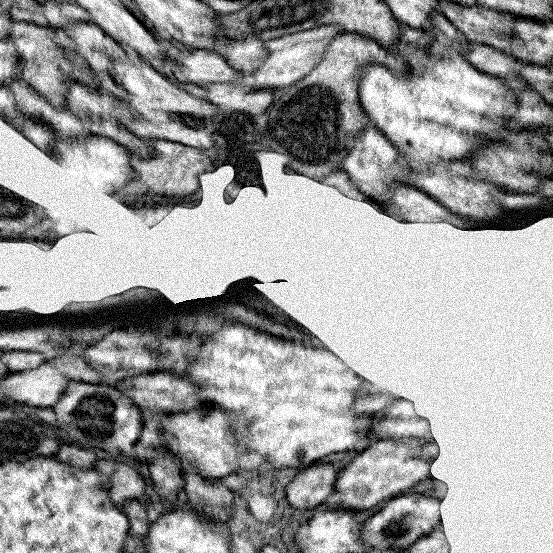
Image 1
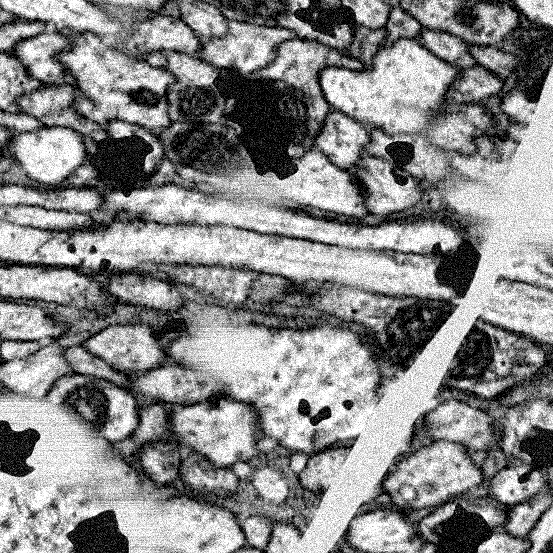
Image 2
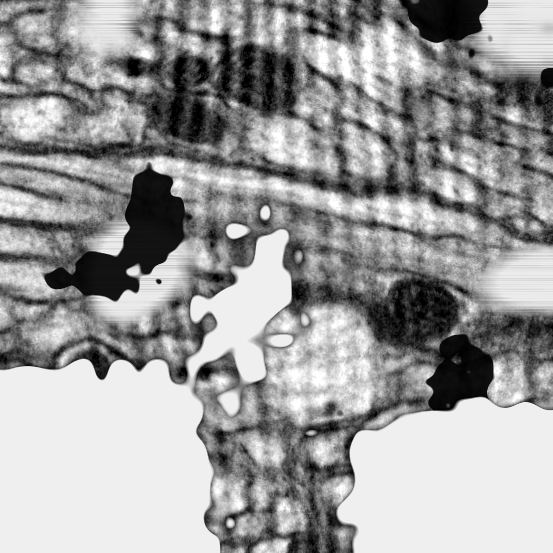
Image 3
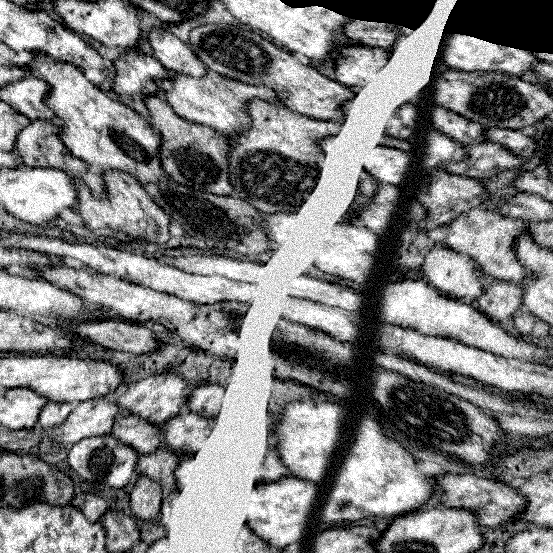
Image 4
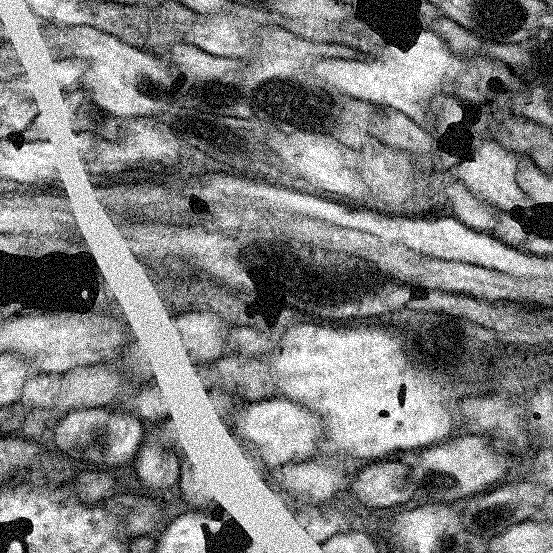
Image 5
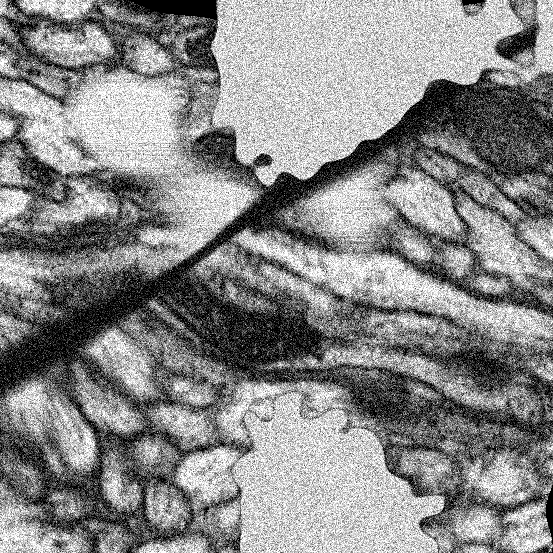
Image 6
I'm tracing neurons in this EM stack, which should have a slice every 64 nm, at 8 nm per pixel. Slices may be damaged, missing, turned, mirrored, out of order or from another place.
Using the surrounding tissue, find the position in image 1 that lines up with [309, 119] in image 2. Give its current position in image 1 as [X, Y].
[337, 129]

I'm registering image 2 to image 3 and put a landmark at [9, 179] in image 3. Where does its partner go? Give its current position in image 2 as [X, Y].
[18, 220]

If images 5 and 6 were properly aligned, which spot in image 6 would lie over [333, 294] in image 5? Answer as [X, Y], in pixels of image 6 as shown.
[261, 347]

